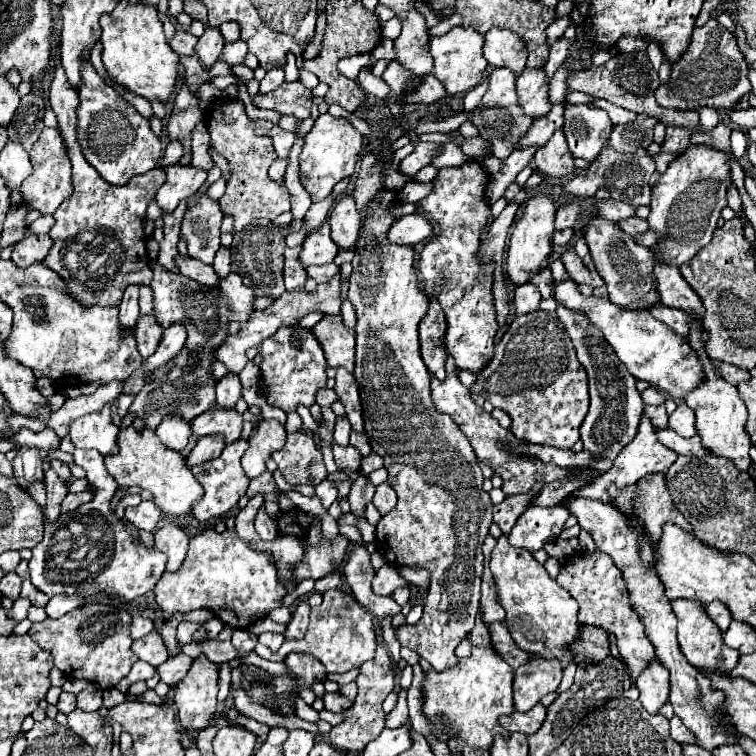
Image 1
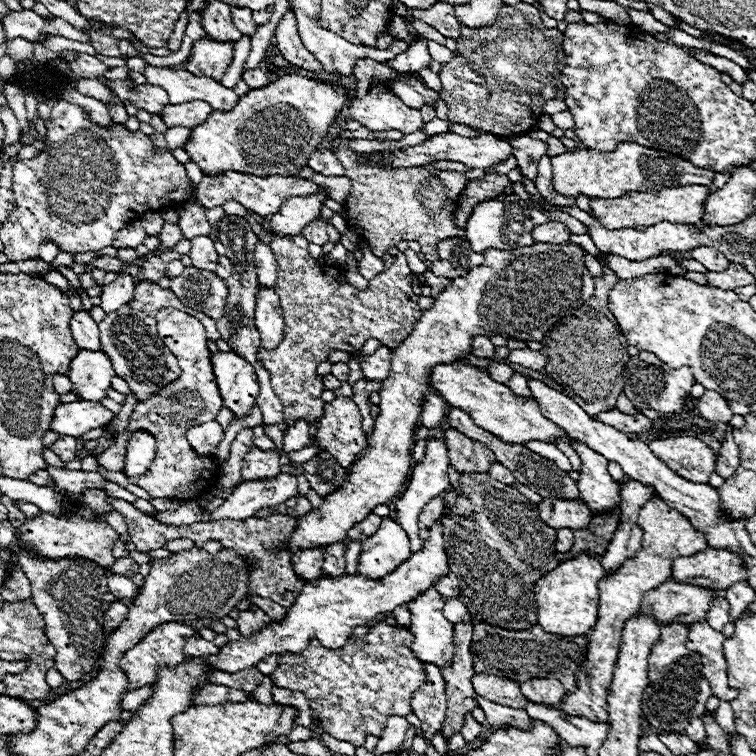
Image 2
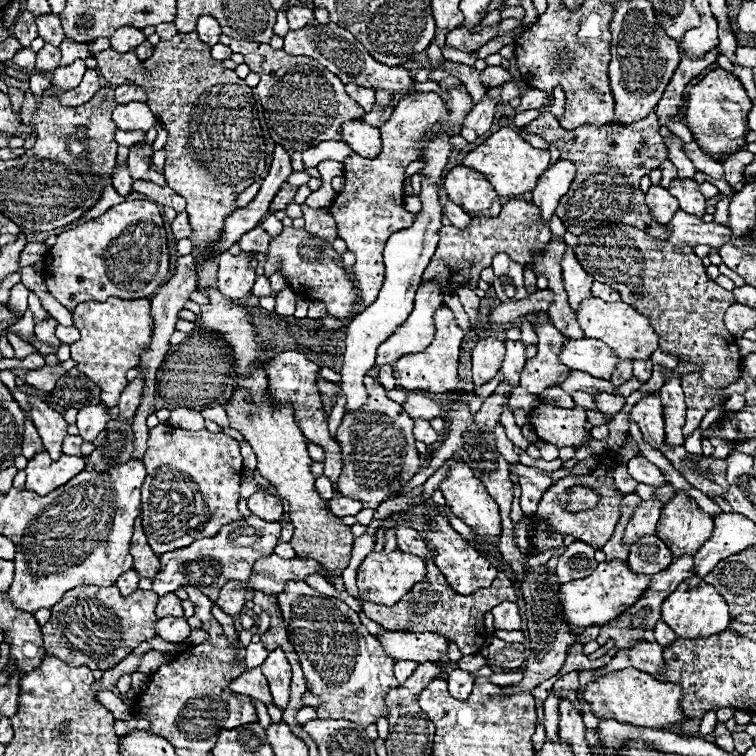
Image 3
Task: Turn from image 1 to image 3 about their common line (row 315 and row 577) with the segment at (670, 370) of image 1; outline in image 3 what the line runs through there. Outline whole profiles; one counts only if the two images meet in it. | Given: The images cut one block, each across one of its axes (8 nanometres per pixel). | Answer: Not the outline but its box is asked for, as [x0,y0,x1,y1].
[558,560,650,628]

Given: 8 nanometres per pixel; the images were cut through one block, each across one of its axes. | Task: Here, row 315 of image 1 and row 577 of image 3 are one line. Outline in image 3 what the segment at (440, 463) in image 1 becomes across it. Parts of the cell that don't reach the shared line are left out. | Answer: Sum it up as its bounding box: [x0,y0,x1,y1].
[356,550,426,606]

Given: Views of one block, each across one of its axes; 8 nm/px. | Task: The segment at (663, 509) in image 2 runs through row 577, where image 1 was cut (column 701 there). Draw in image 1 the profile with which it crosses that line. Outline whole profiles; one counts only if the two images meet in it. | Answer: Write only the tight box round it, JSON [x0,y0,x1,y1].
[672,598,740,674]

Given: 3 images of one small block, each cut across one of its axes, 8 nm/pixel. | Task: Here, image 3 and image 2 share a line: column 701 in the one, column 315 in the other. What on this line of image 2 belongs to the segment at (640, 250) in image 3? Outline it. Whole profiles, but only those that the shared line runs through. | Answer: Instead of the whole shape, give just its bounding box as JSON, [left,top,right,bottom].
[260,234,422,428]

